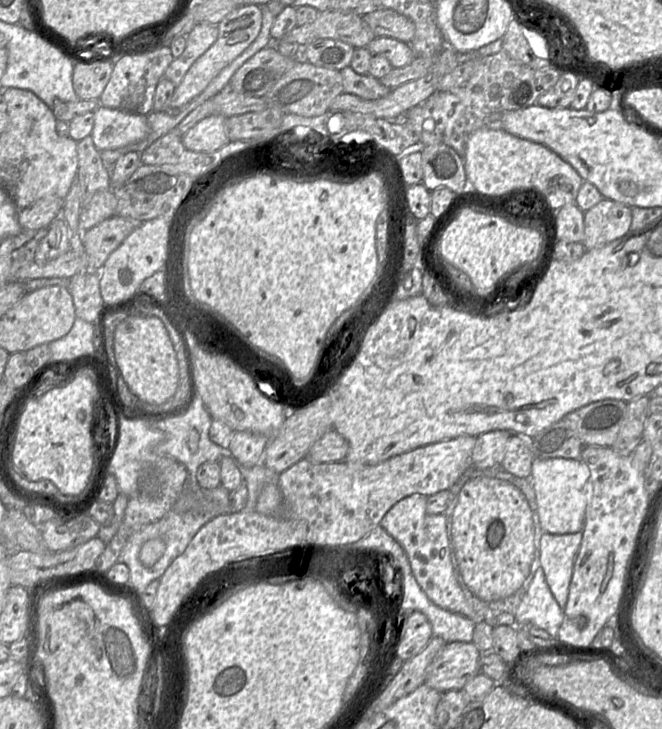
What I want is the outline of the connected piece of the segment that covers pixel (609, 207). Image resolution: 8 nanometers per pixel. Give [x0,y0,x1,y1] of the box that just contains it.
[584,199,632,250]

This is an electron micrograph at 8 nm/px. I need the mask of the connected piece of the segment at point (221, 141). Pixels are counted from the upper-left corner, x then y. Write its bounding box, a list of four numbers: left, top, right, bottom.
[182,115,229,152]

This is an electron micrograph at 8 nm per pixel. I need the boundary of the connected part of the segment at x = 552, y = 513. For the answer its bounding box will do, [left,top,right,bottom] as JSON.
[531,458,590,534]

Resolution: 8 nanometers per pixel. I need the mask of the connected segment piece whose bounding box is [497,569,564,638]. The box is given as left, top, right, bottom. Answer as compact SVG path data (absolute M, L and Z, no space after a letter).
M537 569L515 617L502 614L497 619L497 625L538 626L547 631L551 638L557 638L563 619L564 611L549 589L543 570Z

